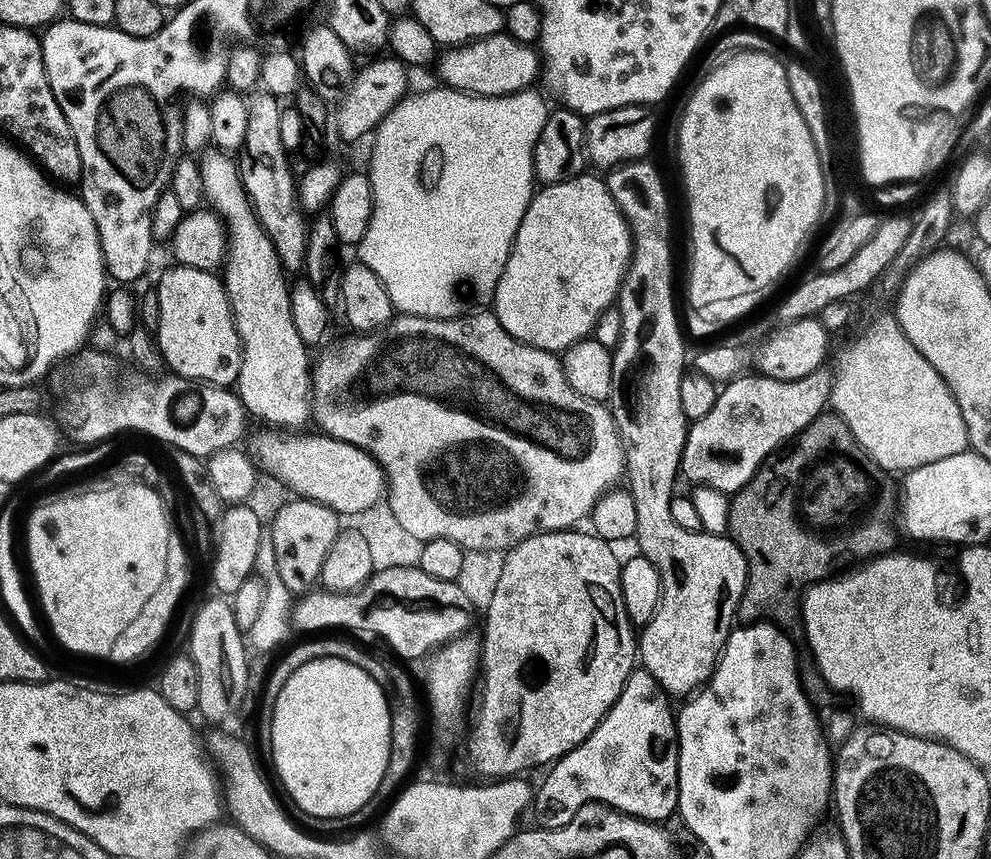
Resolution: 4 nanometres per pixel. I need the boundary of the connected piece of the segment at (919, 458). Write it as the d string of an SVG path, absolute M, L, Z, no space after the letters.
M892 314L878 317L861 336L854 337L853 340L849 342L848 349L841 354L840 361L837 362L836 368L834 367L830 408L835 415L844 419L846 426L850 426L854 438L860 443L860 447L864 450L864 455L868 457L869 461L871 461L877 469L880 467L885 468L888 472L907 474L913 472L918 466L926 466L930 462L938 462L942 458L950 458L954 454L965 452L969 447L965 419L962 416L962 410L958 410L958 402L954 398L954 394L946 386L942 374L938 374L938 370L934 370L934 366L930 366L930 362L926 362L926 358L922 358L922 354L914 346L914 342L910 342L910 338L906 338L902 326L897 322L895 315Z

